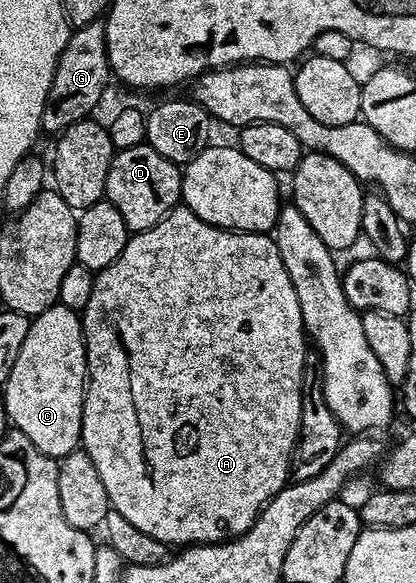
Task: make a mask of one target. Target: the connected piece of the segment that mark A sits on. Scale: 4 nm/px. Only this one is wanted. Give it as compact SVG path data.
M179 206L179 207L177 207L177 208L174 208L174 209L173 209L173 210L172 210L172 211L170 211L170 212L169 212L169 214L167 214L167 216L166 216L166 217L164 217L164 219L163 219L163 220L161 220L161 221L160 221L160 223L158 223L158 224L157 224L157 225L156 225L156 226L152 226L152 227L151 227L151 228L149 228L149 229L148 229L148 230L144 230L144 231L143 231L143 232L136 232L136 233L133 233L133 235L131 235L131 237L130 237L130 239L129 239L129 240L127 240L127 241L126 241L126 245L125 245L125 246L124 246L124 250L123 250L123 251L122 251L122 252L121 252L121 253L120 253L120 254L119 254L119 256L118 256L118 257L117 257L117 258L116 258L116 262L112 262L112 263L111 263L111 264L109 264L109 265L108 265L108 266L107 266L107 267L106 267L106 268L103 268L103 269L102 269L102 271L101 271L101 272L99 272L99 273L97 273L97 275L95 275L95 277L94 277L94 285L93 285L93 286L92 286L92 298L88 298L88 306L87 306L87 307L86 307L86 309L84 309L84 310L83 310L83 311L82 311L82 312L81 312L81 314L80 314L80 315L81 315L81 317L82 317L82 333L83 333L83 334L84 334L84 342L85 342L85 343L86 343L86 374L87 374L87 377L88 377L88 379L87 379L87 382L86 382L86 397L85 397L85 398L84 398L84 406L83 406L83 407L82 407L82 438L81 438L81 441L80 441L80 448L81 448L81 451L84 451L84 452L86 452L86 453L87 453L87 454L88 454L88 458L92 458L92 466L96 466L96 470L100 470L100 482L104 482L104 490L108 490L108 498L109 498L109 499L110 499L110 507L111 507L111 509L113 509L113 511L116 511L116 512L119 512L119 513L120 513L120 514L124 514L124 518L128 518L128 522L132 522L132 526L136 526L136 527L138 527L138 528L139 528L139 530L144 530L144 534L152 534L152 538L156 538L156 539L157 539L157 540L159 540L159 541L160 541L160 542L164 542L164 543L165 543L165 544L166 544L166 545L167 545L167 546L174 546L174 544L178 544L178 545L177 545L177 546L193 546L193 545L196 545L196 544L221 544L221 543L222 543L222 541L224 541L224 540L232 540L232 539L234 539L234 537L236 537L236 536L243 536L243 535L244 535L244 533L245 533L245 532L247 532L247 530L248 530L248 529L249 529L249 528L250 528L250 527L252 527L252 526L253 526L253 524L255 524L255 522L257 522L257 520L258 520L258 513L259 513L259 512L261 512L261 511L262 511L262 509L263 509L263 507L264 507L264 505L265 505L265 503L266 503L266 501L267 501L267 500L270 500L270 499L272 499L272 498L273 498L273 496L275 496L275 494L277 494L277 492L279 492L279 490L280 490L280 489L281 489L281 488L284 488L284 487L286 487L286 485L287 485L287 483L288 483L288 481L289 481L289 480L290 480L290 479L291 479L291 476L292 476L292 457L293 457L293 456L294 456L294 455L295 455L295 452L296 452L296 445L297 445L297 443L298 443L298 431L299 431L299 430L300 430L300 402L301 402L301 401L302 401L302 375L303 375L303 374L304 374L304 370L305 370L305 369L306 369L306 366L307 366L307 363L308 363L308 357L306 357L306 344L307 344L307 348L308 348L308 337L307 337L307 335L306 335L306 333L305 333L305 331L304 331L304 329L303 329L303 326L302 326L302 315L301 315L301 314L300 314L300 302L299 302L299 301L298 301L298 299L297 299L297 298L296 298L296 290L295 290L295 289L294 289L294 287L293 287L293 286L292 286L292 278L288 278L288 270L284 270L284 262L280 262L280 250L276 250L276 242L275 242L275 241L274 241L274 238L273 238L273 235L270 235L270 234L267 234L267 233L264 233L264 232L235 232L235 231L233 231L233 230L231 230L231 229L228 229L228 228L218 228L218 227L216 227L216 226L215 226L215 224L209 224L209 223L208 223L208 222L204 222L204 221L203 221L203 220L201 220L201 218L200 218L200 217L198 217L198 216L197 216L197 214L195 214L195 213L194 213L194 211L192 211L192 209L191 209L191 208L188 208L188 207L185 207L185 206Z

